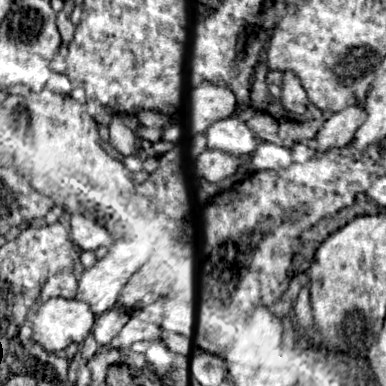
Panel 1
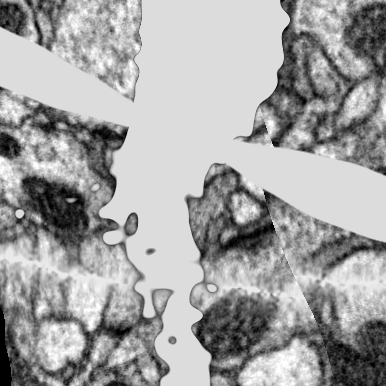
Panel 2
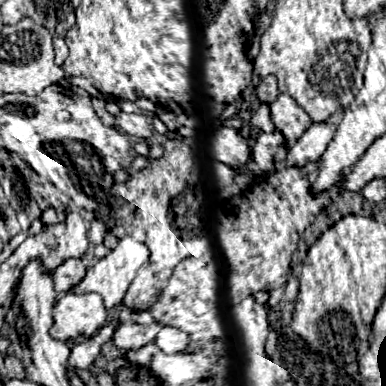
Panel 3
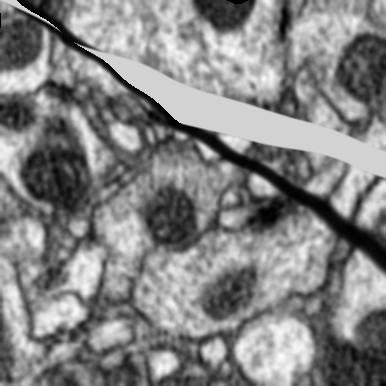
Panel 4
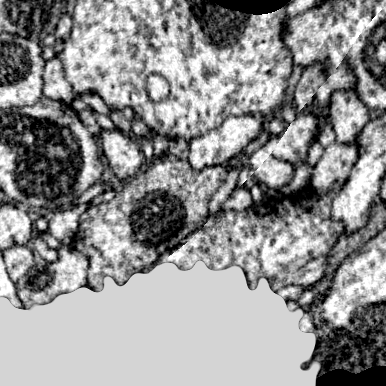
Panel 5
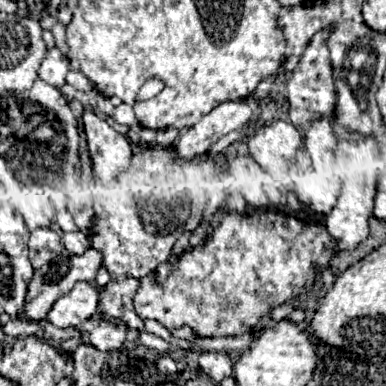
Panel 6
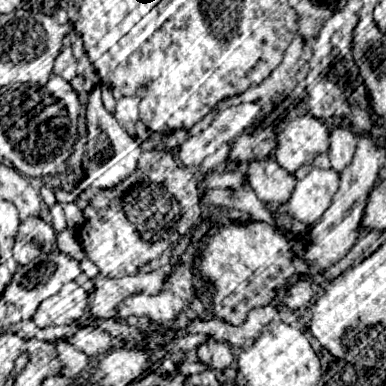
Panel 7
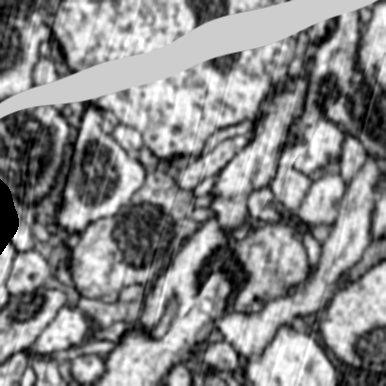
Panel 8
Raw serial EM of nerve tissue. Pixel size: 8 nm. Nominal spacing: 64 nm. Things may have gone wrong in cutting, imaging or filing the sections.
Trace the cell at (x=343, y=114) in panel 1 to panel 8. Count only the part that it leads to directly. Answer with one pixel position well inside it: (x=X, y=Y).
(x=321, y=205)

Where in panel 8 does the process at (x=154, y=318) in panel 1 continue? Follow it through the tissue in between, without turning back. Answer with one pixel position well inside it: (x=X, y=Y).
(x=86, y=369)

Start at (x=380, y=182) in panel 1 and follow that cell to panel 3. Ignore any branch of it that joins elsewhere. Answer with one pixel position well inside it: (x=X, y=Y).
(x=377, y=192)

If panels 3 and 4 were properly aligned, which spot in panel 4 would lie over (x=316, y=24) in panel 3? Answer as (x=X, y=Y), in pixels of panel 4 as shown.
(x=343, y=19)

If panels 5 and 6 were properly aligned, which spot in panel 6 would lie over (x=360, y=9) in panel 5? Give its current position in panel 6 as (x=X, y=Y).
(x=350, y=4)

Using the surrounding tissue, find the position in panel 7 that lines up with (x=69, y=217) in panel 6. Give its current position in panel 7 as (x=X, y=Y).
(x=63, y=215)

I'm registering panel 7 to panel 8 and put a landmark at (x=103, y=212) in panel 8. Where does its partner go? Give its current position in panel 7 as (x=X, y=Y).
(x=105, y=183)

